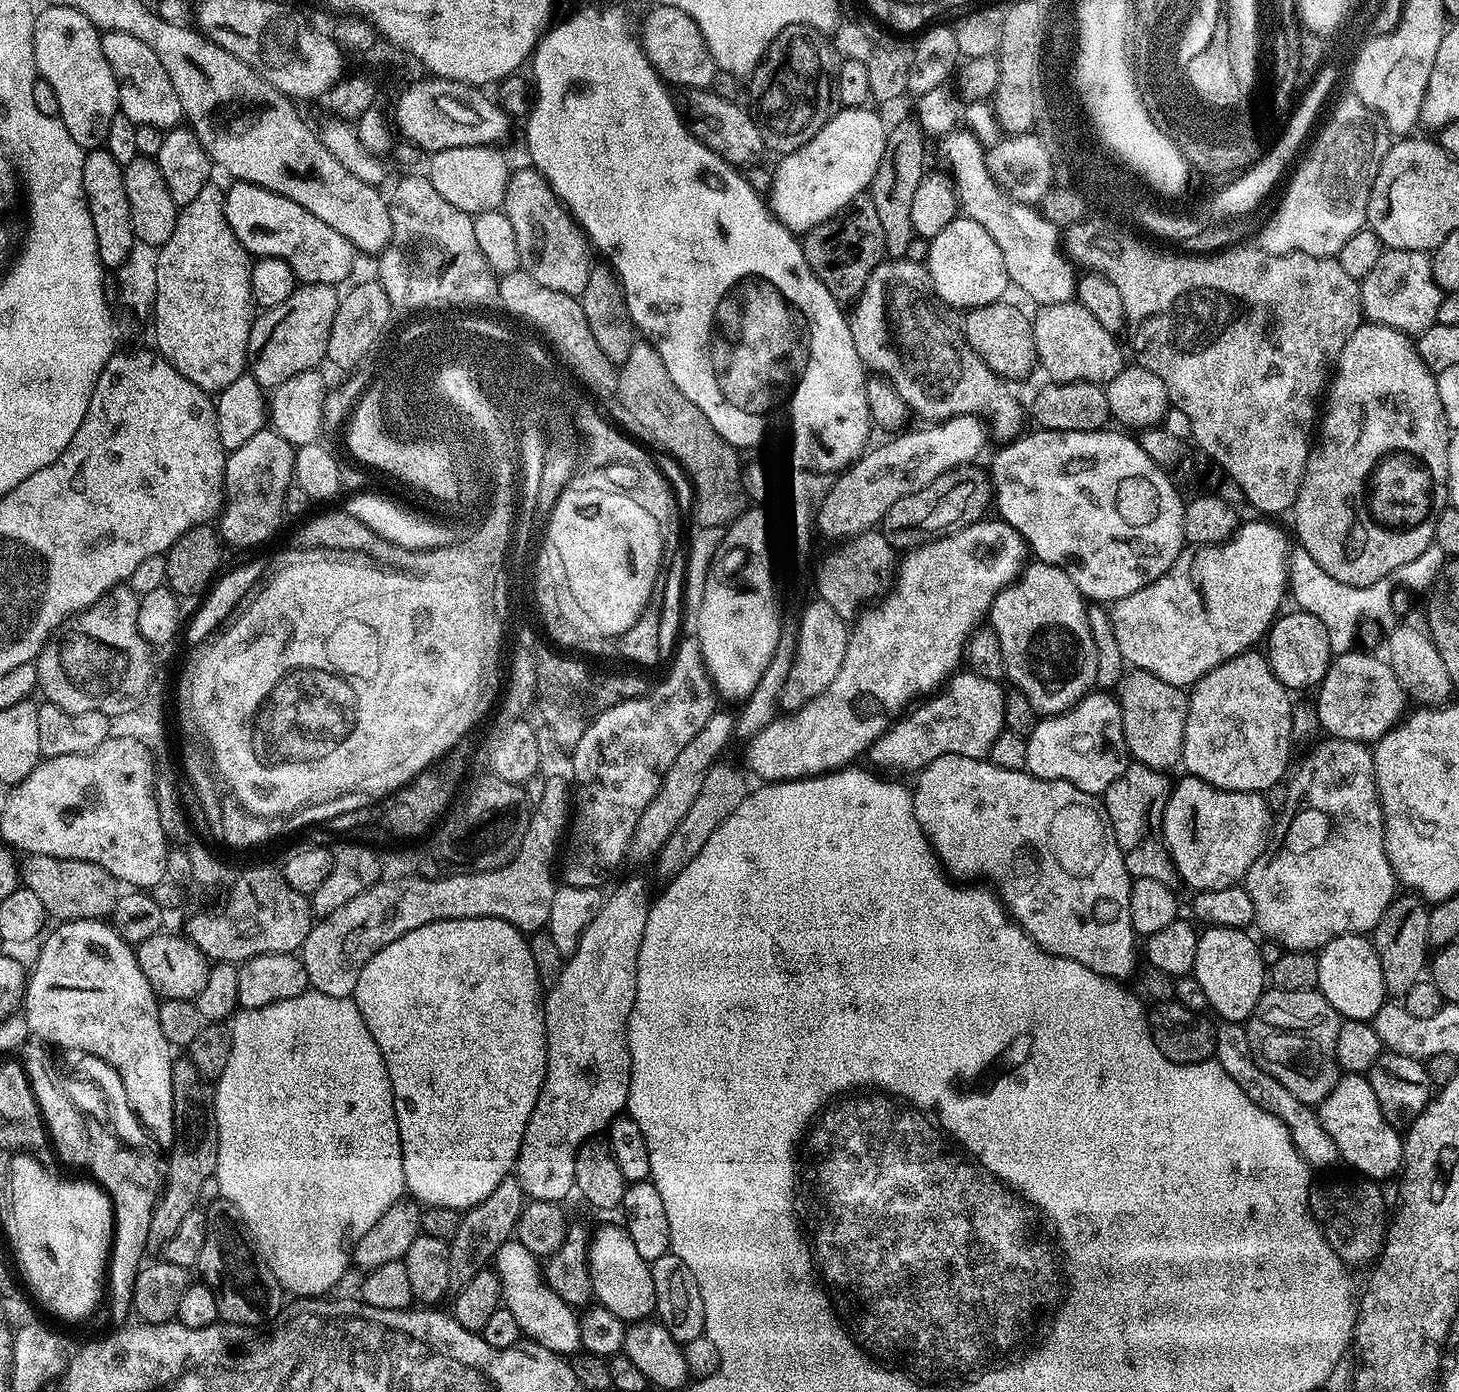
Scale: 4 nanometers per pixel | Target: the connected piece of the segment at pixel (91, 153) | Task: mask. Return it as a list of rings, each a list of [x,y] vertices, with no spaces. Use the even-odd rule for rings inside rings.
[[[101,146],[85,151],[82,186],[84,187],[84,201],[88,203],[90,222],[94,224],[98,258],[105,269],[117,270],[126,262],[134,237],[130,226],[130,202],[126,202],[124,170],[121,164],[114,162],[107,147]]]

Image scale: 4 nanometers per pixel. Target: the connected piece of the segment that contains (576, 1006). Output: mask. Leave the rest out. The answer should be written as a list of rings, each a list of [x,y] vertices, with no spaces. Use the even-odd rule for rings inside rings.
[[[632,876],[629,880],[624,880],[611,893],[607,893],[602,910],[598,910],[598,918],[586,926],[582,938],[578,942],[578,950],[573,956],[567,957],[564,969],[558,984],[546,992],[548,1001],[543,1001],[542,1011],[544,1014],[544,1039],[546,1041],[546,1078],[542,1082],[542,1090],[538,1094],[538,1102],[530,1114],[530,1122],[526,1126],[526,1134],[522,1138],[520,1153],[516,1159],[514,1175],[520,1181],[522,1190],[528,1200],[555,1200],[564,1202],[568,1195],[573,1195],[576,1187],[574,1178],[574,1162],[576,1152],[587,1140],[593,1139],[597,1134],[603,1133],[611,1124],[615,1116],[621,1115],[628,1106],[628,1091],[630,1090],[630,1078],[632,1077],[632,1059],[628,1049],[628,1019],[630,1010],[634,1006],[634,994],[636,993],[636,983],[638,982],[638,958],[642,955],[642,949],[646,944],[648,934],[648,912],[652,908],[653,893],[648,893],[648,884],[640,876]]]

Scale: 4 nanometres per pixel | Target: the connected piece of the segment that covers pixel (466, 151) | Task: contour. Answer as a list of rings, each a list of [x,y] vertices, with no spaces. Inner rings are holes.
[[[478,144],[431,153],[429,160],[432,161],[428,164],[426,175],[434,190],[438,190],[450,206],[458,206],[458,210],[469,214],[495,212],[504,203],[510,175],[508,160],[500,150],[496,146]]]

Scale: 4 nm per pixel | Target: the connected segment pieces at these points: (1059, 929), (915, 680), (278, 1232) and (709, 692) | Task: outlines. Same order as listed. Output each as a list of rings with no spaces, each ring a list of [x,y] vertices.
[[[942,754],[934,758],[924,768],[923,772],[915,777],[916,788],[912,792],[912,801],[914,802],[914,814],[918,818],[918,824],[928,836],[941,863],[947,868],[947,871],[956,878],[980,878],[976,876],[985,876],[987,883],[994,886],[1003,905],[1008,909],[1008,915],[1024,929],[1035,944],[1044,948],[1050,954],[1061,956],[1074,962],[1082,962],[1094,974],[1102,974],[1110,980],[1117,982],[1127,981],[1127,976],[1136,968],[1136,952],[1138,956],[1138,937],[1132,930],[1130,922],[1130,890],[1132,889],[1133,877],[1129,876],[1126,870],[1126,862],[1120,853],[1118,842],[1114,838],[1112,823],[1108,821],[1108,815],[1104,813],[1101,801],[1092,796],[1089,792],[1078,790],[1065,780],[1039,780],[1031,772],[1025,770],[1015,772],[1014,770],[1002,770],[994,766],[991,760],[981,758],[966,758],[962,754]]]
[[[982,518],[978,523],[971,524],[968,528],[959,529],[945,535],[943,538],[933,539],[936,540],[933,544],[928,544],[925,548],[920,548],[917,552],[910,553],[905,560],[903,557],[902,565],[898,570],[899,577],[903,577],[900,594],[896,597],[892,597],[892,594],[887,595],[886,597],[888,598],[878,612],[870,612],[866,616],[864,614],[860,619],[855,621],[854,631],[848,638],[846,658],[840,667],[838,678],[834,678],[834,682],[830,684],[826,691],[816,696],[815,699],[800,708],[799,711],[787,715],[785,718],[778,718],[774,722],[770,722],[770,726],[766,726],[766,730],[762,730],[757,736],[751,737],[749,744],[752,745],[748,748],[748,760],[752,763],[753,770],[761,776],[759,778],[761,781],[803,780],[806,776],[822,776],[825,772],[835,772],[845,766],[851,765],[855,761],[852,760],[855,756],[863,757],[867,753],[869,746],[913,703],[911,700],[916,695],[924,698],[929,694],[935,693],[961,667],[962,657],[965,655],[968,647],[968,639],[972,637],[972,633],[977,628],[985,623],[986,617],[991,613],[992,603],[997,594],[1002,589],[1007,588],[1020,575],[1026,564],[1026,559],[1024,560],[1026,545],[1024,539],[1018,534],[1018,530],[1014,530],[1002,519],[988,519]]]
[[[309,990],[298,998],[286,998],[286,1002],[274,1002],[261,1008],[245,1008],[231,1017],[232,1045],[226,1070],[215,1081],[216,1125],[218,1126],[218,1162],[216,1177],[223,1199],[234,1202],[249,1232],[256,1240],[260,1253],[266,1258],[274,1278],[285,1293],[296,1298],[324,1298],[348,1272],[353,1263],[356,1244],[394,1202],[405,1195],[402,1150],[398,1134],[398,1118],[394,1110],[394,1094],[390,1086],[390,1074],[386,1070],[384,1052],[378,1050],[376,1036],[370,1034],[368,1021],[362,1018],[359,1003],[352,998],[330,998]]]
[[[684,638],[676,644],[670,665],[672,669],[669,670],[668,677],[653,692],[648,692],[645,696],[636,696],[633,700],[621,699],[609,708],[601,709],[590,722],[586,734],[582,734],[576,747],[571,749],[574,811],[571,813],[570,827],[566,832],[568,853],[565,856],[563,853],[562,856],[563,883],[570,886],[600,888],[619,870],[624,855],[629,855],[638,820],[658,794],[674,758],[682,754],[686,742],[690,742],[690,738],[694,738],[694,734],[698,734],[698,730],[706,726],[710,714],[718,710],[718,693],[704,664],[700,643],[695,638]]]

